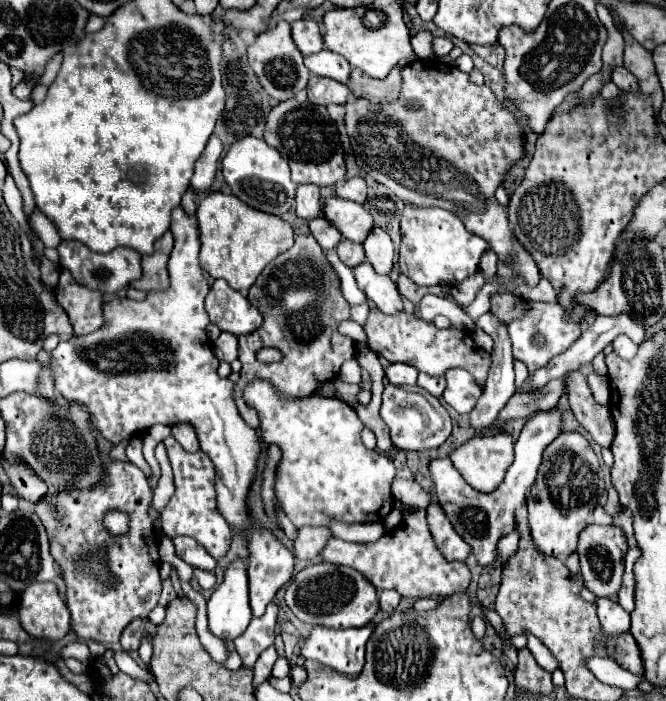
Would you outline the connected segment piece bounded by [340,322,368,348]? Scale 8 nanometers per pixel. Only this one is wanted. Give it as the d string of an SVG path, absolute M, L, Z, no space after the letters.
M344 322L344 324L340 324L340 332L344 332L346 336L352 336L360 348L366 348L368 346L364 328L360 324L356 324L356 322Z

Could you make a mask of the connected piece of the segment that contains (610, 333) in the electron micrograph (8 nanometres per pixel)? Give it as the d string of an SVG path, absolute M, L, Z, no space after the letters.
M620 314L620 316L596 316L596 320L594 320L588 328L584 328L584 332L582 332L582 336L576 340L576 344L572 344L572 348L568 348L568 352L564 352L564 354L560 354L560 356L554 356L546 366L542 366L540 370L536 370L534 376L528 376L528 378L526 378L526 382L524 382L526 388L528 388L528 390L540 390L540 388L544 388L550 380L556 380L556 378L564 376L566 372L578 370L582 364L592 362L592 358L594 358L598 352L602 352L618 334L626 334L626 336L630 336L636 344L640 344L640 342L644 340L644 324L636 322L630 314Z

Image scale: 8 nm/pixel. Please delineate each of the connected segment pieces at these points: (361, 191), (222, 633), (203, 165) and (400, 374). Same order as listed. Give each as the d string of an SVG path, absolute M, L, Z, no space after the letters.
M362 176L348 178L336 186L336 196L362 204L366 200L366 182Z
M236 560L226 568L224 582L208 600L208 628L216 638L232 642L246 630L250 620L246 564Z
M210 136L208 144L206 144L206 150L198 158L196 168L194 168L194 176L190 180L190 188L196 194L204 194L204 192L210 190L210 186L214 182L214 176L216 176L220 154L222 154L222 142L216 136Z
M390 364L390 368L386 370L386 376L388 376L390 384L398 384L398 386L408 384L408 386L414 386L418 370L408 366L408 364Z

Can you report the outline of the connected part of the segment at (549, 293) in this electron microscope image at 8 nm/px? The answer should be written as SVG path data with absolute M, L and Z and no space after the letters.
M542 278L538 286L528 288L528 286L520 286L514 290L514 296L518 296L520 300L538 300L538 302L556 302L556 292L552 288L552 284L547 279Z

